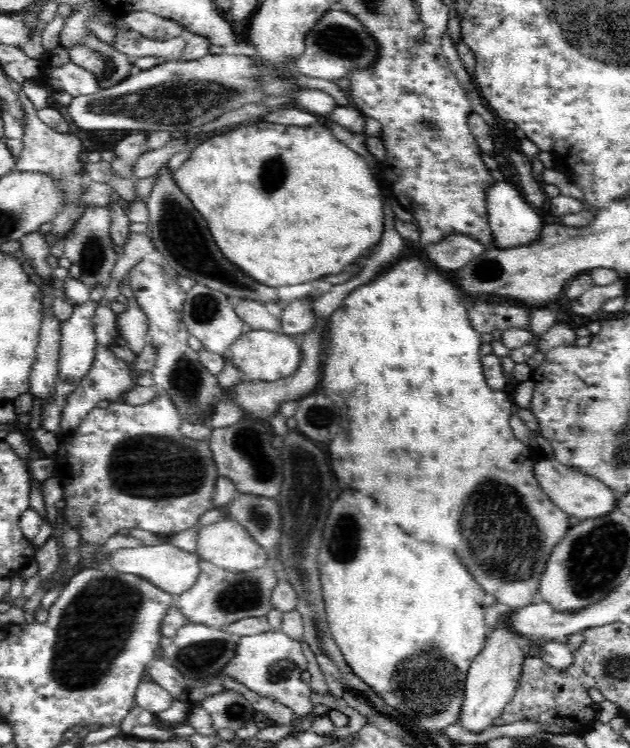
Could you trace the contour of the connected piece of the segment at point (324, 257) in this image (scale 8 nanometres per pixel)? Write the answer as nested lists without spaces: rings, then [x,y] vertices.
[[[260,120],[253,125],[237,128],[223,135],[214,135],[199,143],[192,150],[188,160],[178,168],[173,177],[174,183],[182,189],[187,197],[190,197],[192,205],[206,218],[210,232],[218,244],[218,248],[224,252],[224,256],[228,260],[232,260],[234,264],[238,264],[240,268],[244,268],[246,273],[250,274],[252,278],[256,278],[258,282],[271,287],[294,286],[294,284],[304,284],[304,282],[324,278],[328,274],[338,274],[344,268],[348,268],[350,264],[356,264],[362,258],[366,258],[370,254],[370,250],[374,248],[374,244],[380,242],[382,232],[384,232],[384,200],[382,200],[380,188],[378,188],[366,160],[360,154],[356,154],[354,150],[350,150],[346,144],[338,142],[330,134],[330,130],[324,128],[320,122],[314,126],[298,128],[298,126],[282,126],[282,124],[270,124],[270,122]]]

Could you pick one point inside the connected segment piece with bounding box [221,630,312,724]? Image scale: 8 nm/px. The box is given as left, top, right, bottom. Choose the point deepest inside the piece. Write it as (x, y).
(270, 663)

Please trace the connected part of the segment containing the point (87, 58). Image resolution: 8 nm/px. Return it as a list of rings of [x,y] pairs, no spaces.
[[[78,6],[74,14],[67,13],[65,24],[59,33],[59,46],[68,51],[70,62],[90,71],[101,86],[110,88],[131,75],[132,62],[126,54],[114,50],[108,43],[98,39],[92,31],[88,31],[86,23],[82,6]]]

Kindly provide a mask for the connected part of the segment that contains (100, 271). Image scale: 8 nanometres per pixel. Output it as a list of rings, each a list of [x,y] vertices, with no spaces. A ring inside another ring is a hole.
[[[109,205],[84,208],[82,218],[78,218],[74,222],[74,226],[67,231],[64,242],[62,242],[63,256],[71,261],[71,266],[68,268],[69,276],[92,288],[102,286],[105,289],[108,286],[110,274],[112,274],[118,258],[118,254],[114,252],[114,243],[108,230],[110,228],[109,210]]]

